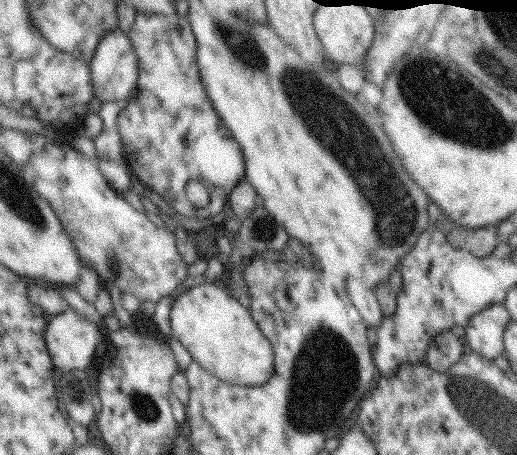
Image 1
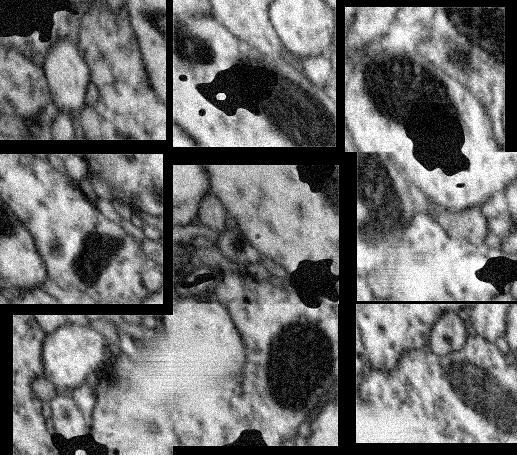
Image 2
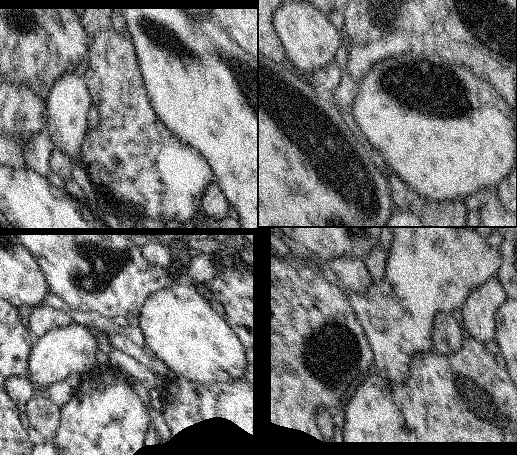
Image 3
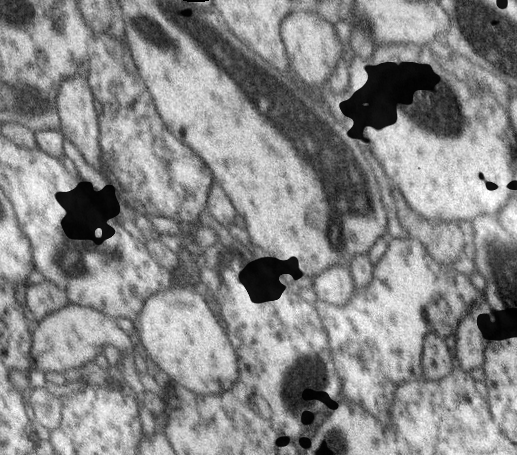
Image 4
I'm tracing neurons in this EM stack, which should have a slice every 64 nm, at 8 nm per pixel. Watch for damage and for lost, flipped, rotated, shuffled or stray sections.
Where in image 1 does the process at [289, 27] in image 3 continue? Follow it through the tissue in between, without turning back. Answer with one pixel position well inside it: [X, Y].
[343, 27]

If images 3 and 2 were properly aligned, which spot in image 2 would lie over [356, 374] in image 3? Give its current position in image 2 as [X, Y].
[329, 387]

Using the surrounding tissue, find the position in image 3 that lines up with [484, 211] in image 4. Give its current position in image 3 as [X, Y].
[490, 185]

